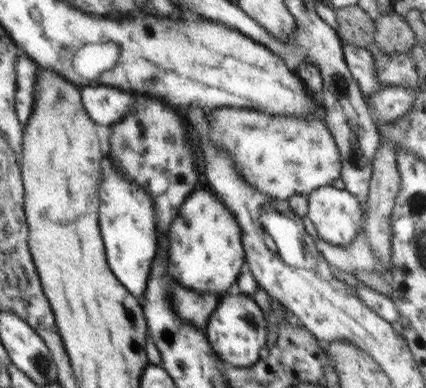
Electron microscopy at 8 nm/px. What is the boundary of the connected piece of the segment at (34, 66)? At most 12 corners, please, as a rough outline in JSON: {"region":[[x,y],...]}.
{"region":[[17,55],[16,114],[23,126],[36,102],[38,64]]}

